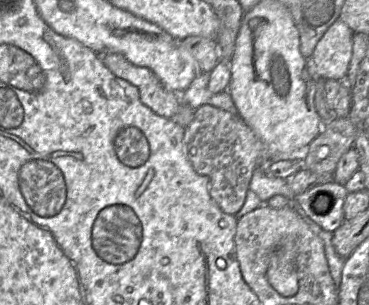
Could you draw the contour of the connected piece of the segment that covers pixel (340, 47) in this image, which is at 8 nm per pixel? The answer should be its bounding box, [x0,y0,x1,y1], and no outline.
[310,18,353,81]

